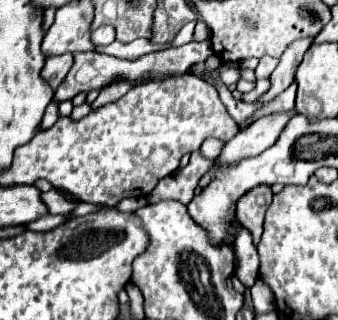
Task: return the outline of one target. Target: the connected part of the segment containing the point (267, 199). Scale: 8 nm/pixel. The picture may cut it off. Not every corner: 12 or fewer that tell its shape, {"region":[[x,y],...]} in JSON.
{"region":[[257,185],[239,199],[239,223],[255,243],[271,205],[271,185]]}

